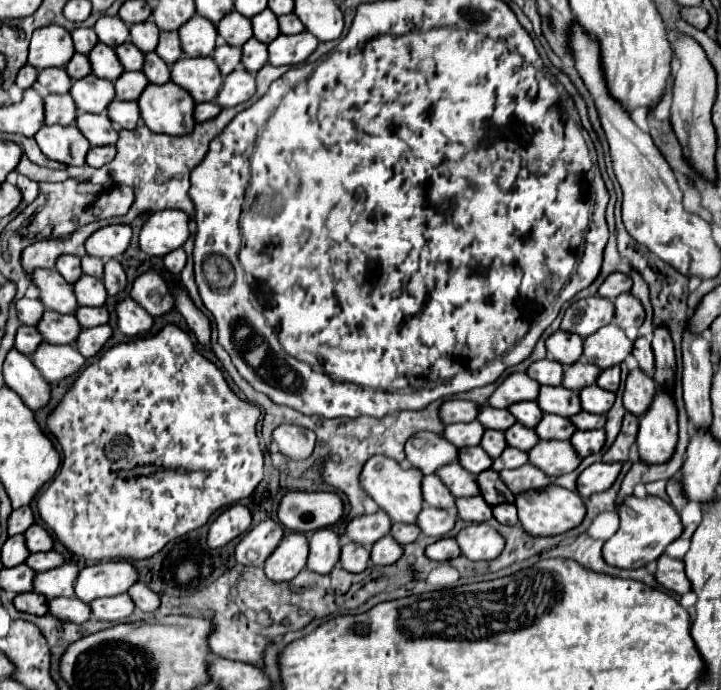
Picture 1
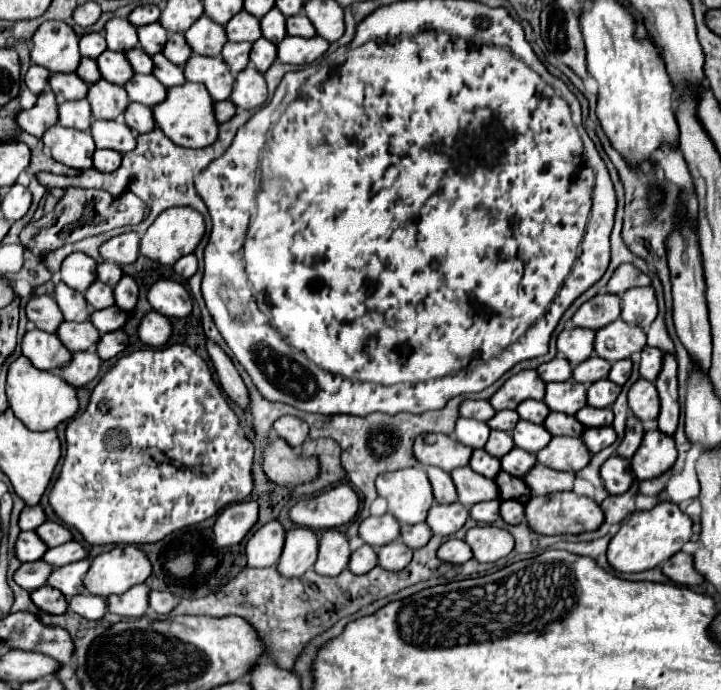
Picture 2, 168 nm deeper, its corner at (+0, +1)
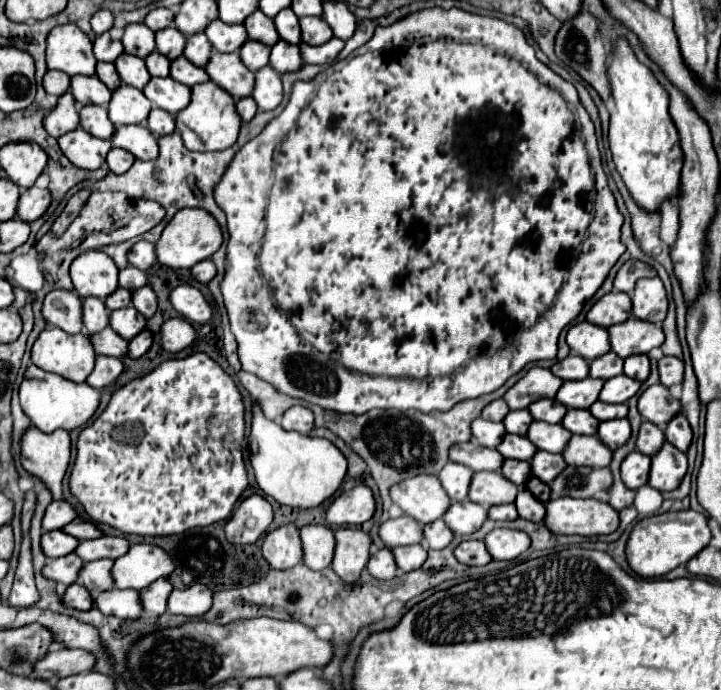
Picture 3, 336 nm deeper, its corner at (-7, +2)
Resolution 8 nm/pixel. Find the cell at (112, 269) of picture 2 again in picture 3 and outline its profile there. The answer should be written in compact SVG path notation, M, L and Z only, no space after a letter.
M128 266L128 268L120 270L120 286L122 286L122 288L134 292L134 290L138 290L140 286L146 286L146 284L148 284L146 272L136 270L134 266Z

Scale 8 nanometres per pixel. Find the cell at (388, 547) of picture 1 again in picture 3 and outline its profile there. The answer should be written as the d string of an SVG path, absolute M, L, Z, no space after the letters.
M410 544L410 546L398 546L392 550L398 570L400 572L410 572L418 570L426 562L426 550L420 544Z

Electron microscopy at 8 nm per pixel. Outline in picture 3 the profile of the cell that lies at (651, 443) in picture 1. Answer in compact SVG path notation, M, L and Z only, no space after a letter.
M664 444L664 448L652 456L650 470L650 486L660 492L676 490L688 470L688 458L684 452L676 450L672 444Z

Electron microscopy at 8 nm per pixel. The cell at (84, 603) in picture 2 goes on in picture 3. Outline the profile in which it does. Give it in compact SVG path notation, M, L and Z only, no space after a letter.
M106 590L96 598L96 608L108 616L118 616L122 620L138 620L144 616L138 590Z

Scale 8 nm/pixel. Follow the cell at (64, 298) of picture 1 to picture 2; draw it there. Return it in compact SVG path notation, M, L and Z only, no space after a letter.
M65 283L55 285L53 297L67 321L87 321L89 319L89 309L87 309L85 297L81 293L73 291L71 287L65 287Z

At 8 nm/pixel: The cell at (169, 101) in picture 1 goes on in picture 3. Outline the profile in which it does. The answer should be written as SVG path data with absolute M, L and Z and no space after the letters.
M212 80L196 84L192 88L192 102L180 114L176 114L176 128L182 134L184 146L194 152L226 150L238 140L242 126L240 114L236 114L236 98L232 98L224 88L216 86Z

